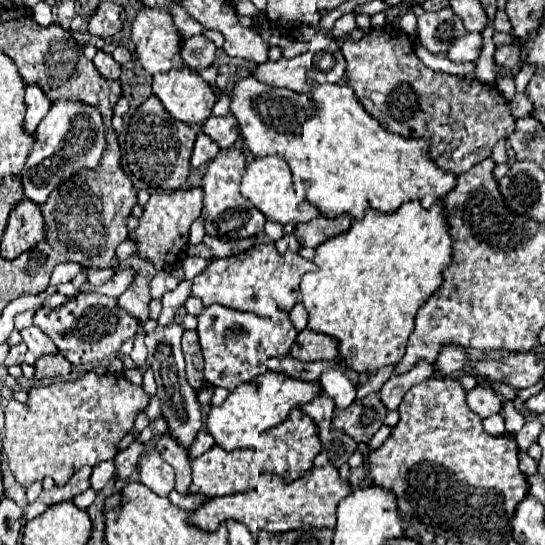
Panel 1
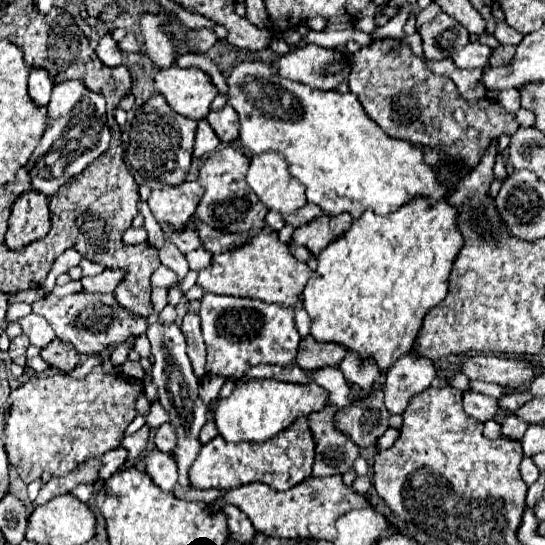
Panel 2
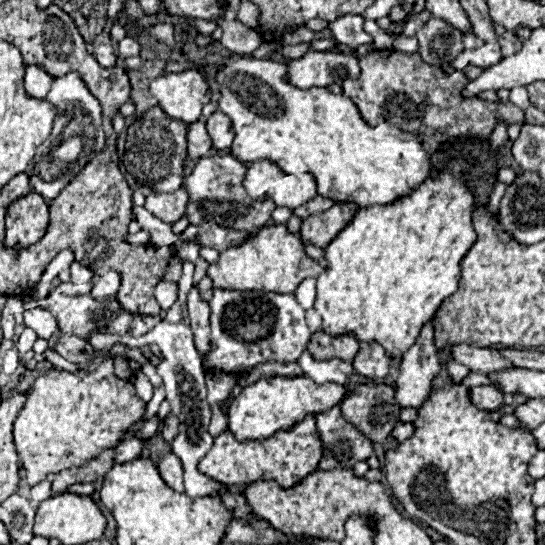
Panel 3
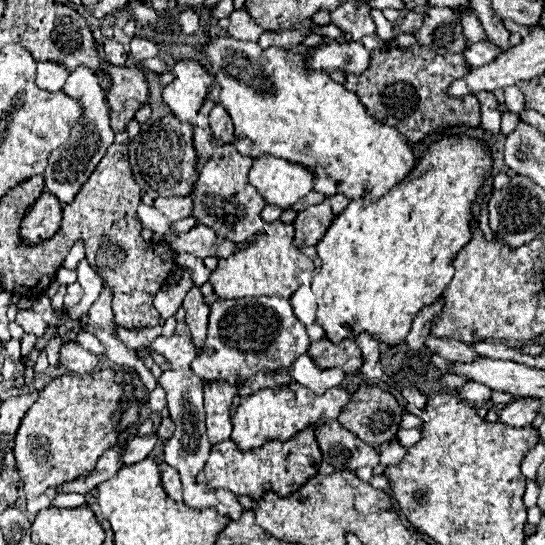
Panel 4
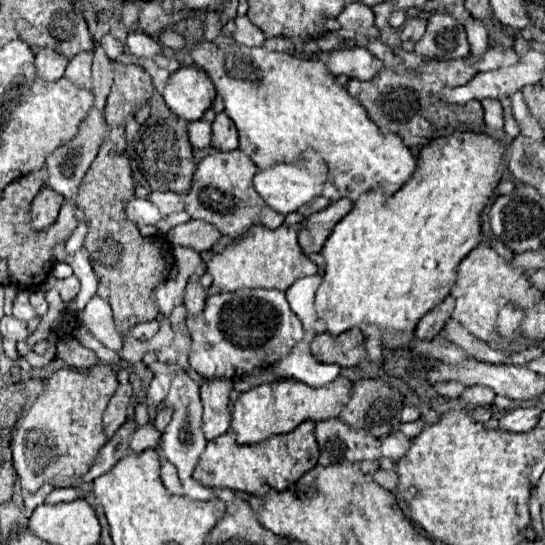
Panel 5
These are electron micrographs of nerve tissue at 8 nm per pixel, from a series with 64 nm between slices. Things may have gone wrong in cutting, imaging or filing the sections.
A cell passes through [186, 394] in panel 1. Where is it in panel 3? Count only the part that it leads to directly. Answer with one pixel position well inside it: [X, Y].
[184, 376]

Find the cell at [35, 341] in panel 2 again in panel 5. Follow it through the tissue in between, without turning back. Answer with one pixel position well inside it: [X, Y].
[22, 309]

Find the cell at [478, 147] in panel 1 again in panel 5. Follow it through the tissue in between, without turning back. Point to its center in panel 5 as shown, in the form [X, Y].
[410, 107]

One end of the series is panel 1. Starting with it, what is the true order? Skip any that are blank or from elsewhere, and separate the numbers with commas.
1, 2, 3, 4, 5

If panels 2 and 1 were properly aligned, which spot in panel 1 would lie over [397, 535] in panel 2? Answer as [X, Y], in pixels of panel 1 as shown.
[398, 527]

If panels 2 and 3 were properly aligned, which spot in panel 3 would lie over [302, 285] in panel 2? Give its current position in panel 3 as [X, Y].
[308, 281]

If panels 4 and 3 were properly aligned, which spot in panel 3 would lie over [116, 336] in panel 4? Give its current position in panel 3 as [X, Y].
[118, 326]

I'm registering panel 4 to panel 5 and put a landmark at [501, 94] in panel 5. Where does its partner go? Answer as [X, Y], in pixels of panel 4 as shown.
[497, 88]

